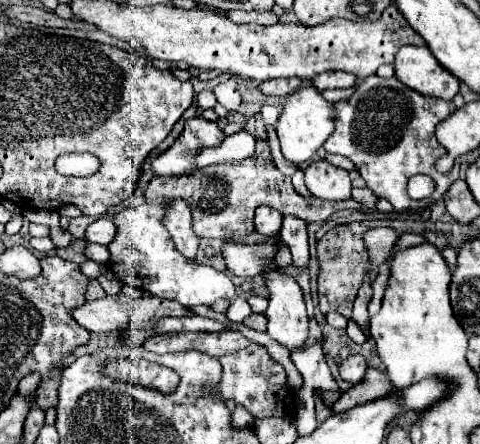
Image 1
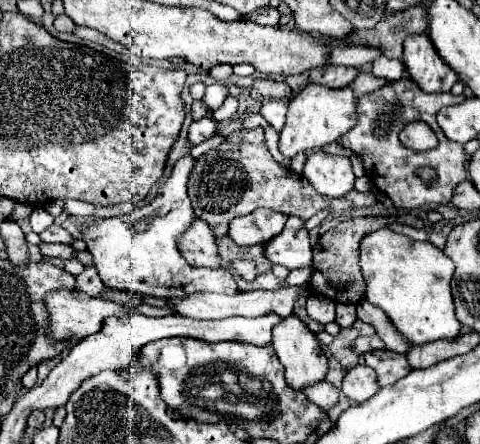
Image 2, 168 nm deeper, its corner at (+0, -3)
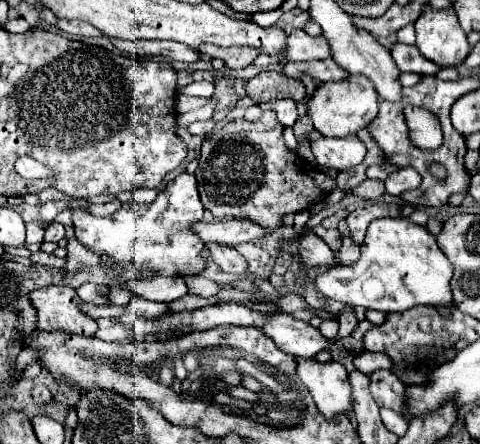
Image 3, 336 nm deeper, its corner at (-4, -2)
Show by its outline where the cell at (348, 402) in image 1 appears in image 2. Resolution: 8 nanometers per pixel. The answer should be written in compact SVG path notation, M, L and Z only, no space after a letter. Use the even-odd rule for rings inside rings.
M374 350L374 352L362 354L358 362L374 368L376 372L382 372L382 376L378 376L380 386L394 384L412 370L412 368L408 368L408 360L404 354L390 352L390 350Z

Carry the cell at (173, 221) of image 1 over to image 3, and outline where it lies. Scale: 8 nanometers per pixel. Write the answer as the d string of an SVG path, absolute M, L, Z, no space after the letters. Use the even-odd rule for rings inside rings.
M206 243L206 251L210 253L210 259L226 273L246 273L246 259L234 249L234 247L224 247L218 243Z

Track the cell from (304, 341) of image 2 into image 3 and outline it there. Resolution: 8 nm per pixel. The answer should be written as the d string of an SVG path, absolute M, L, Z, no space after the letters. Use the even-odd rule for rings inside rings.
M298 359L296 373L308 387L318 411L326 417L334 417L352 407L350 383L346 369L332 361L320 363L316 359Z

